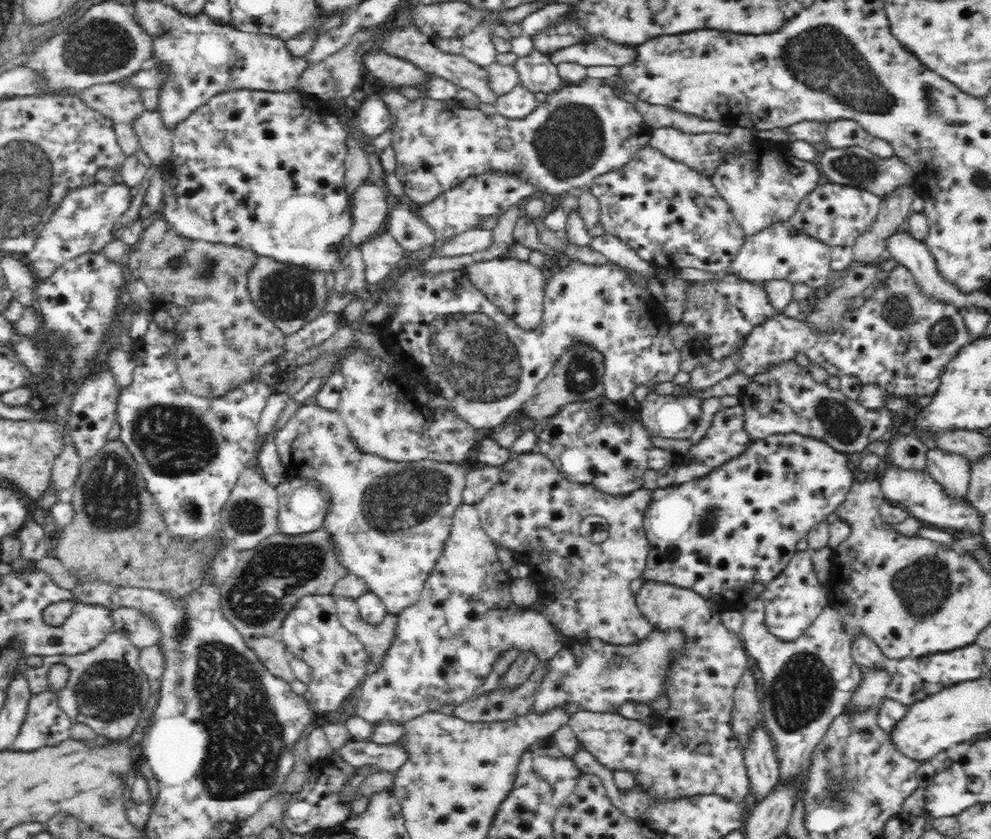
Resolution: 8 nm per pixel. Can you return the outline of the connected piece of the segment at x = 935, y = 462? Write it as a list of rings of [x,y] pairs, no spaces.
[[[940,448],[928,450],[928,473],[941,486],[946,496],[954,501],[970,504],[968,490],[971,466],[963,456],[942,452]]]

